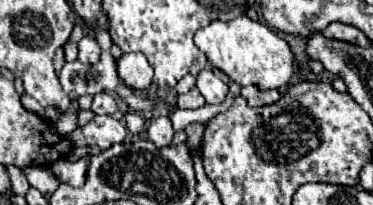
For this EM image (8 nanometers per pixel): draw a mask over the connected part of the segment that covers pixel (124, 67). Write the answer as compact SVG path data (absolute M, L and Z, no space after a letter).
M142 52L122 54L118 60L118 74L134 90L146 90L152 84L152 66Z

